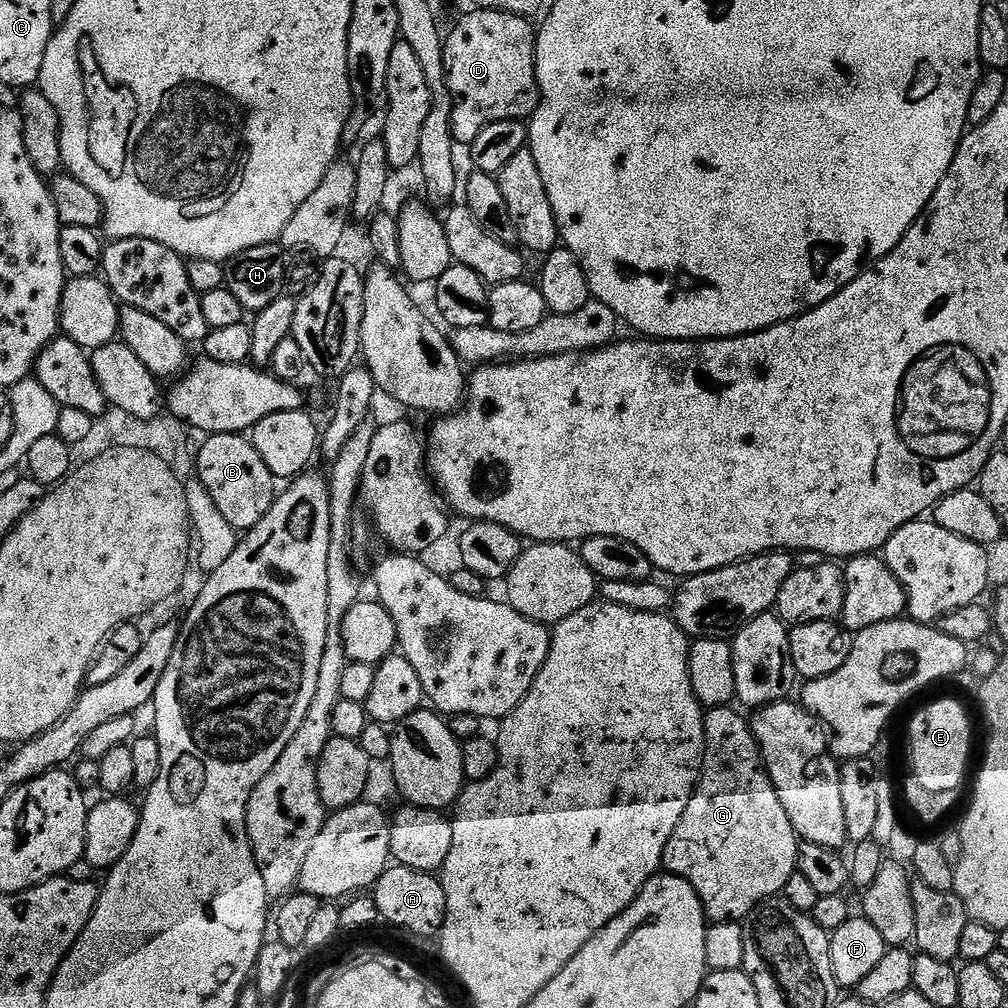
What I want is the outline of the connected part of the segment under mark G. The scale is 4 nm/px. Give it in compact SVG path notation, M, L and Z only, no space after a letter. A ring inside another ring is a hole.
M735 707L710 708L704 713L704 733L706 734L706 746L704 747L704 770L700 774L700 781L696 783L696 793L690 798L686 806L686 814L682 814L682 822L674 830L670 842L664 851L663 867L673 876L681 876L694 890L699 894L700 901L704 904L704 915L709 921L721 924L727 920L743 922L747 920L748 915L754 911L763 900L770 900L779 897L783 893L786 882L790 882L796 870L798 862L798 850L801 841L796 835L794 826L790 826L790 818L786 818L786 809L782 807L782 798L774 790L772 780L764 768L764 760L760 757L760 747L754 738L750 727L750 720L743 711L735 712Z

